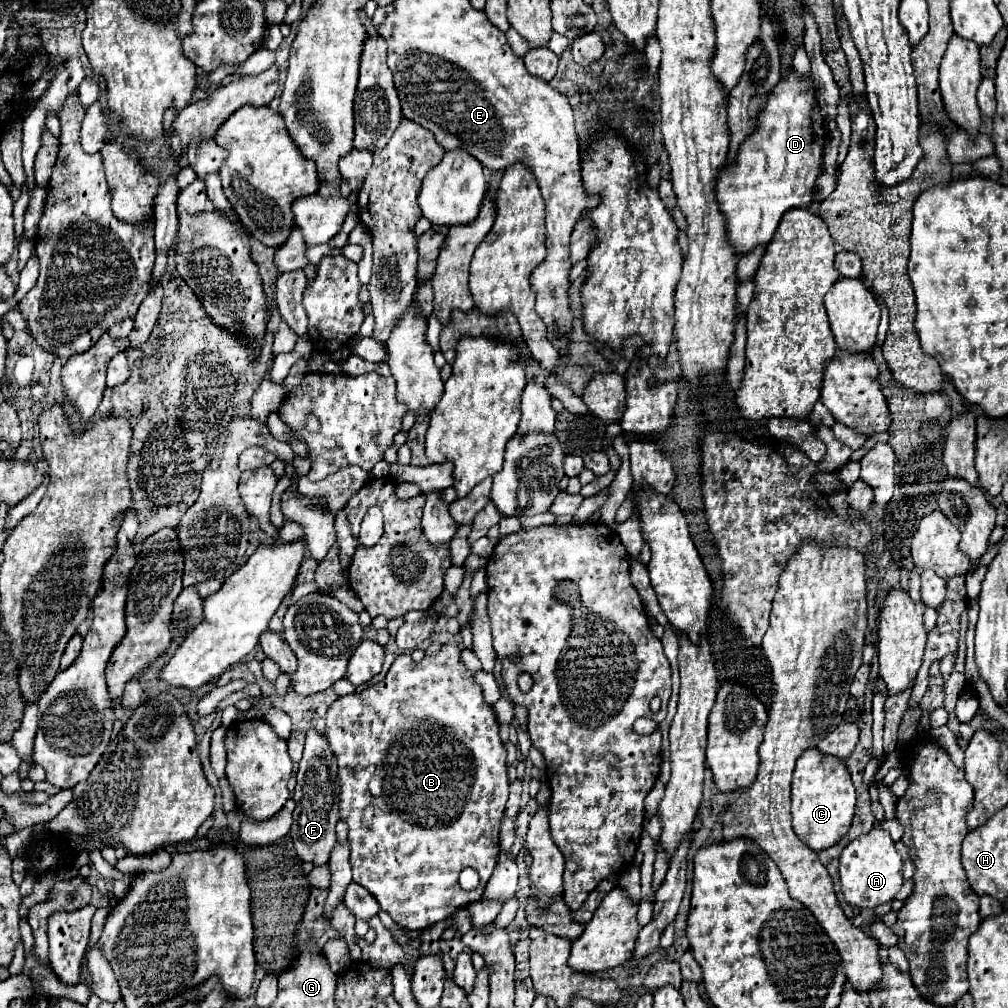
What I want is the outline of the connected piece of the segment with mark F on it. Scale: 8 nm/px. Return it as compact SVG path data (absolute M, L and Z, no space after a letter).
M311 722L307 728L305 738L305 750L303 758L299 762L297 770L297 786L293 792L295 810L293 810L293 826L291 826L291 838L295 844L295 850L301 860L311 862L315 866L323 866L329 860L329 852L333 844L337 842L335 836L335 824L339 822L339 778L337 778L337 758L325 738L315 724Z

